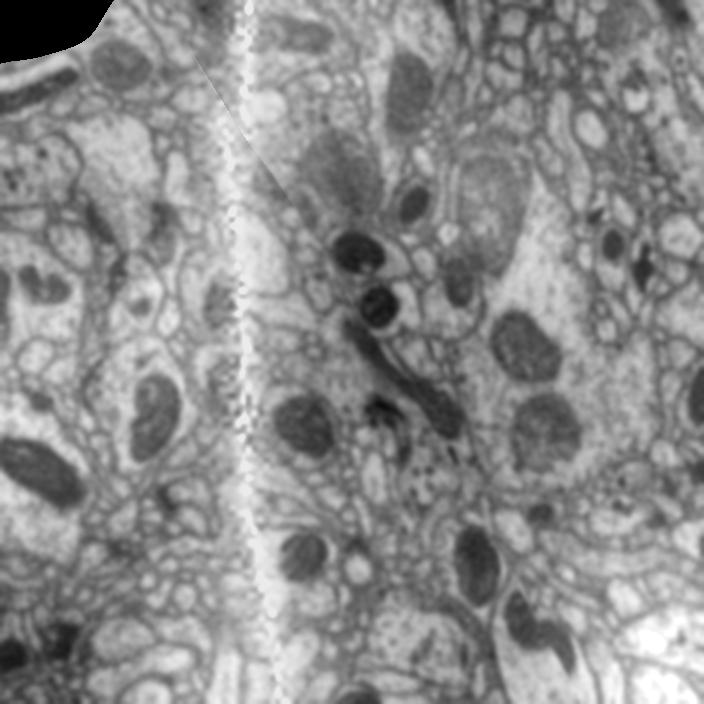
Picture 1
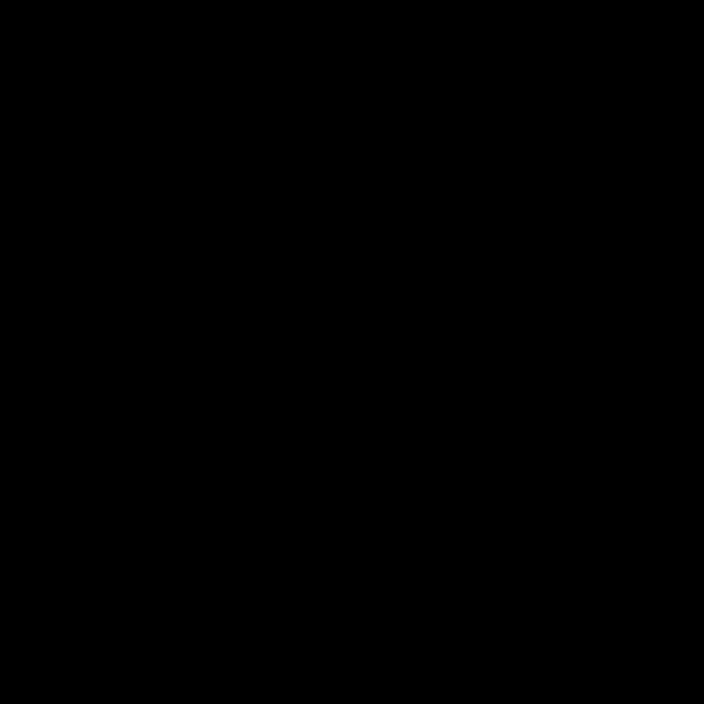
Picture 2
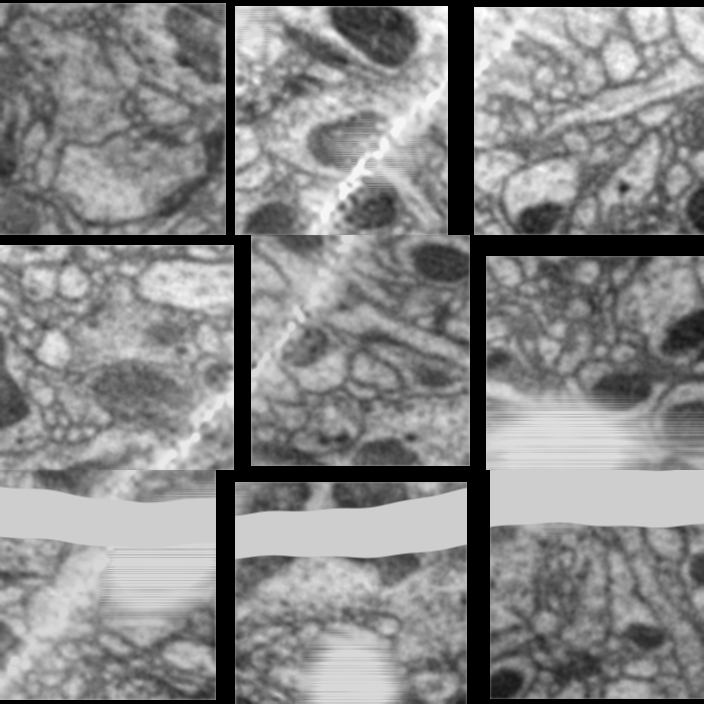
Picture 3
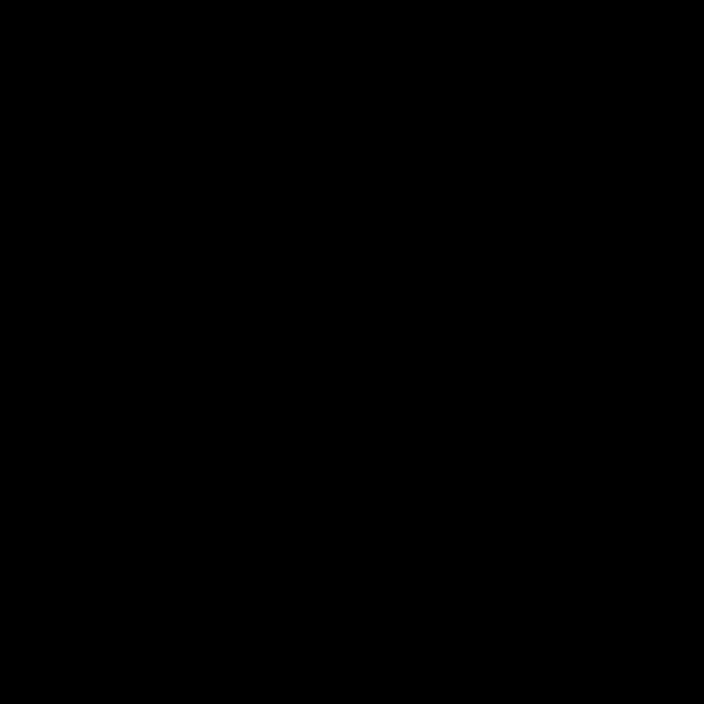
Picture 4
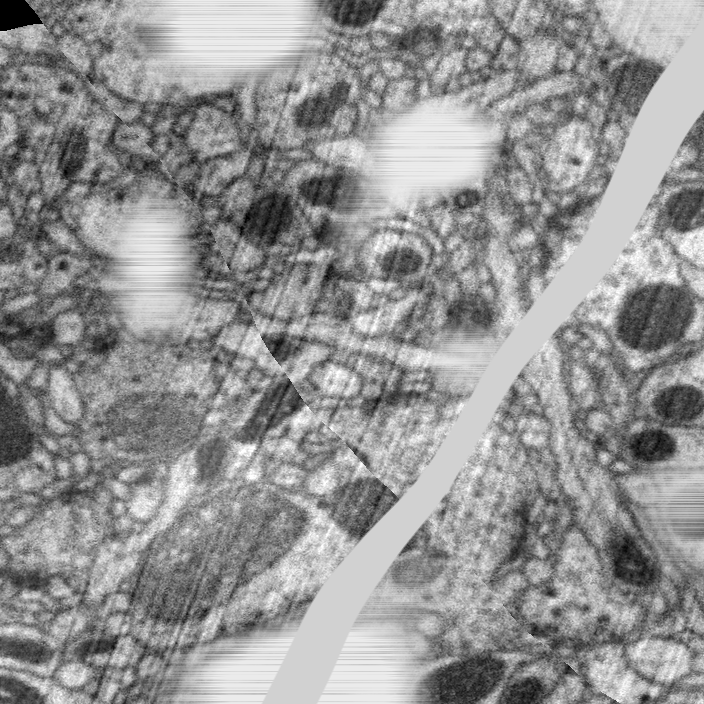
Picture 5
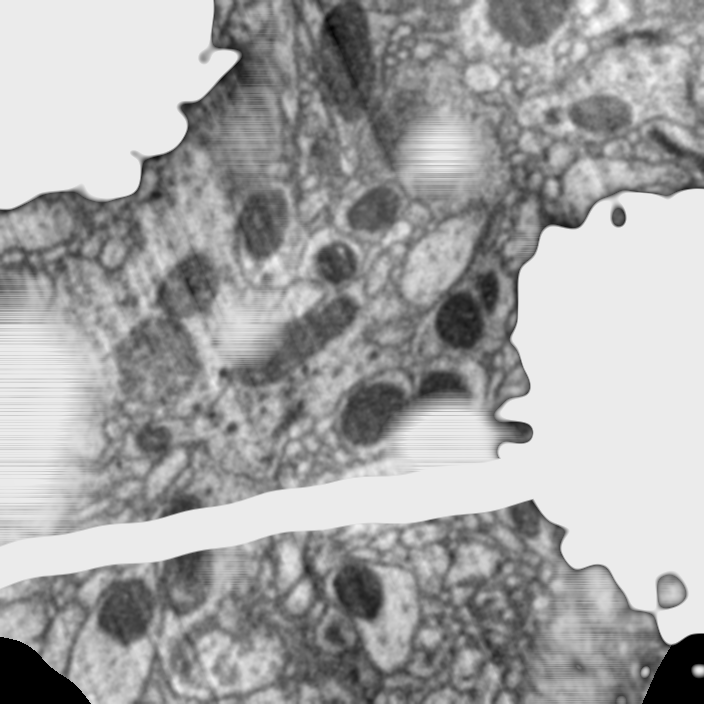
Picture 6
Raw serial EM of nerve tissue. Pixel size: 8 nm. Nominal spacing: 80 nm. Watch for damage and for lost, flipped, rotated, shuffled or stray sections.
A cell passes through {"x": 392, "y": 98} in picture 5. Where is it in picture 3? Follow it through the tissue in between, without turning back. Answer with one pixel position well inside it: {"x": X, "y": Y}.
{"x": 482, "y": 125}

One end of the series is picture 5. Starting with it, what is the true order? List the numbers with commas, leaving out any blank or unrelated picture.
5, 3, 1, 6

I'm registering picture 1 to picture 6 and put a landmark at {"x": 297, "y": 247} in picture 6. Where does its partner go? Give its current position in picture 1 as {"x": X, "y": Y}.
{"x": 427, "y": 298}

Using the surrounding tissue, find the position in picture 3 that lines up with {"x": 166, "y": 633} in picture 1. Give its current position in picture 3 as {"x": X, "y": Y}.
{"x": 596, "y": 56}

